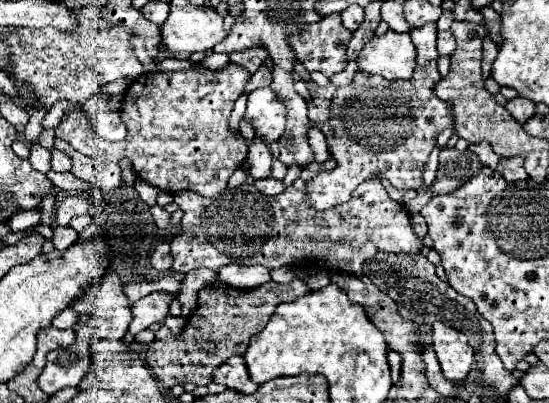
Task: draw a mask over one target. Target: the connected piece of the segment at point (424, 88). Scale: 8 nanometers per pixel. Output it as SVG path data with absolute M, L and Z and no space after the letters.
M426 23L422 27L414 27L410 31L410 37L416 45L418 57L416 57L416 71L412 79L406 81L388 81L382 77L364 77L362 73L356 73L354 81L346 87L338 87L332 97L332 119L326 125L318 125L326 139L328 139L328 151L338 161L332 171L320 171L316 177L312 177L306 183L306 203L316 211L326 211L330 207L348 203L354 189L366 181L374 173L382 173L396 189L420 189L424 185L422 173L426 167L426 161L436 145L436 135L444 127L452 127L452 105L448 101L442 101L436 97L434 87L442 79L438 73L438 51L436 51L436 25Z

